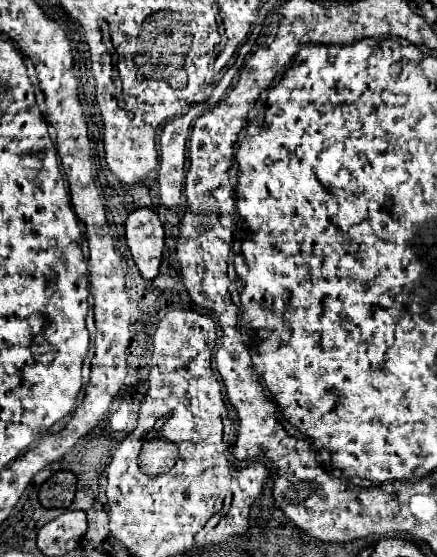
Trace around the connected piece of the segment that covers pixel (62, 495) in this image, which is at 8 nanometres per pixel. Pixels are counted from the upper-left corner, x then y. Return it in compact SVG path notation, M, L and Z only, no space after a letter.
M68 470L54 472L40 486L40 504L44 508L68 508L76 494L76 476Z

